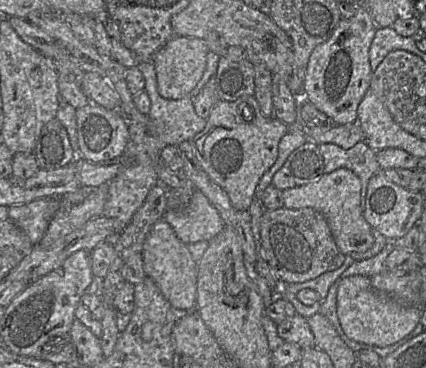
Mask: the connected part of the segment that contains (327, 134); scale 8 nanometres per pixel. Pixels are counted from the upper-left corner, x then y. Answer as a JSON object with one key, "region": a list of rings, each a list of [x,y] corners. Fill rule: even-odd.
{"region":[[[357,120],[348,124],[335,125],[335,127],[328,129],[303,127],[303,133],[312,142],[317,144],[333,143],[343,149],[353,147],[356,143],[363,141],[364,137]]]}

